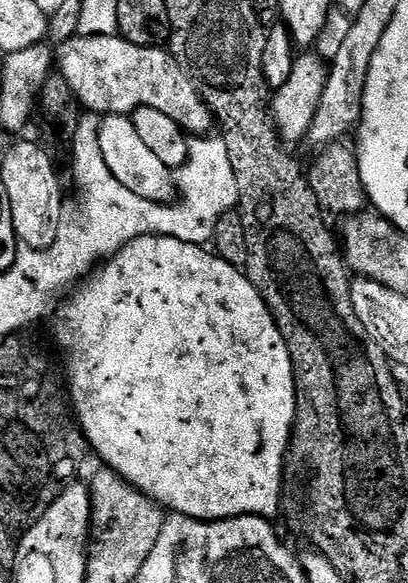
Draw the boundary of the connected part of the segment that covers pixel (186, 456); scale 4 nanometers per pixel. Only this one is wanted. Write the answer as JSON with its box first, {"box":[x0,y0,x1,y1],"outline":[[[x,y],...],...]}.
{"box":[56,234,296,522],"outline":[[[161,234],[142,236],[126,243],[100,268],[100,275],[93,282],[81,281],[80,290],[74,291],[56,314],[56,342],[68,365],[66,390],[89,447],[107,469],[118,472],[118,476],[172,514],[196,518],[200,522],[223,522],[225,518],[241,518],[247,514],[275,519],[275,514],[282,510],[284,460],[288,457],[292,425],[296,422],[296,377],[286,340],[258,288],[254,288],[243,269],[231,266],[211,249]]]}

